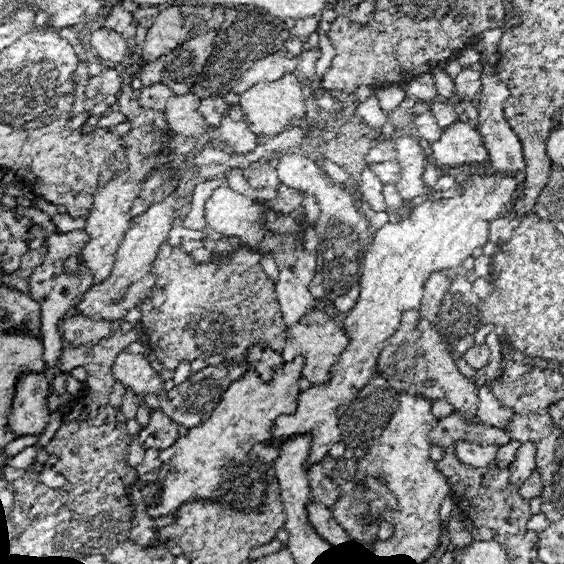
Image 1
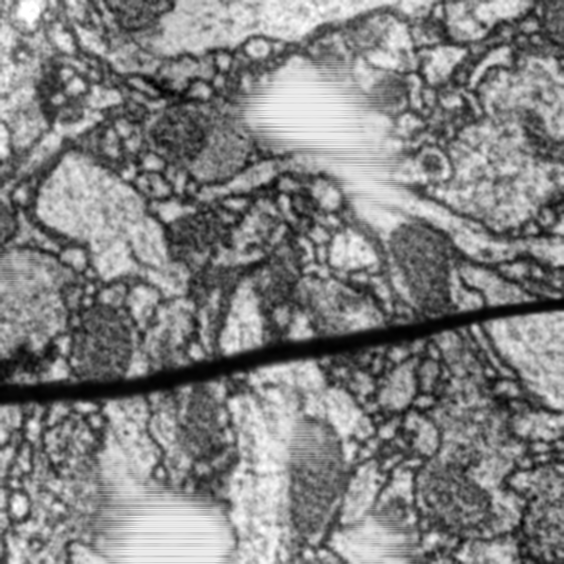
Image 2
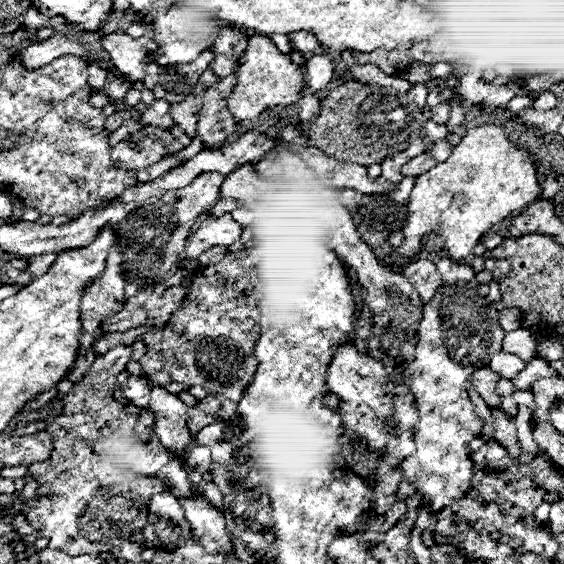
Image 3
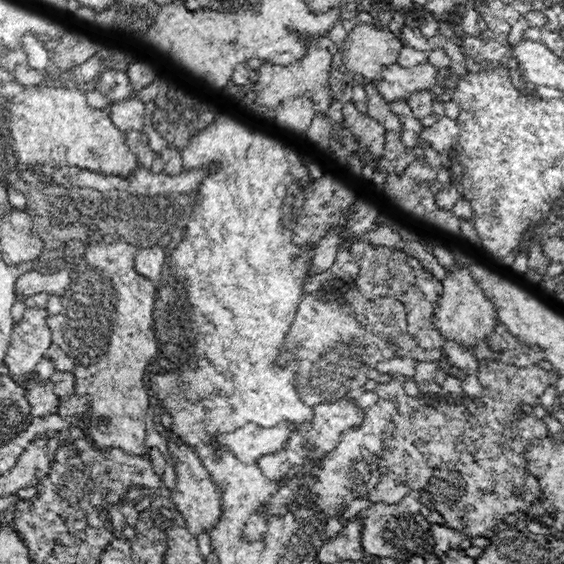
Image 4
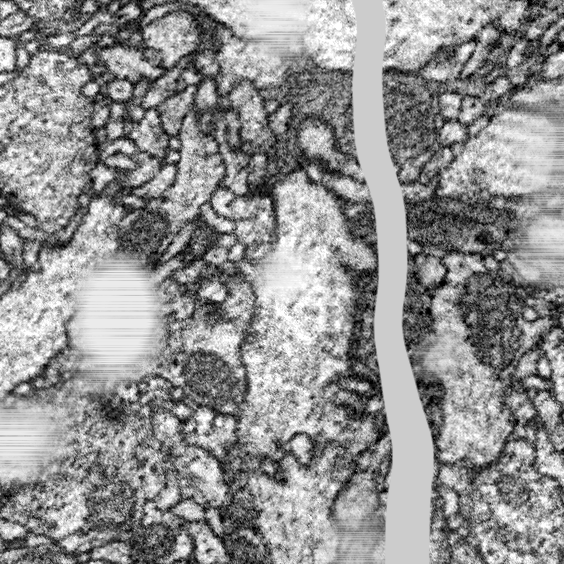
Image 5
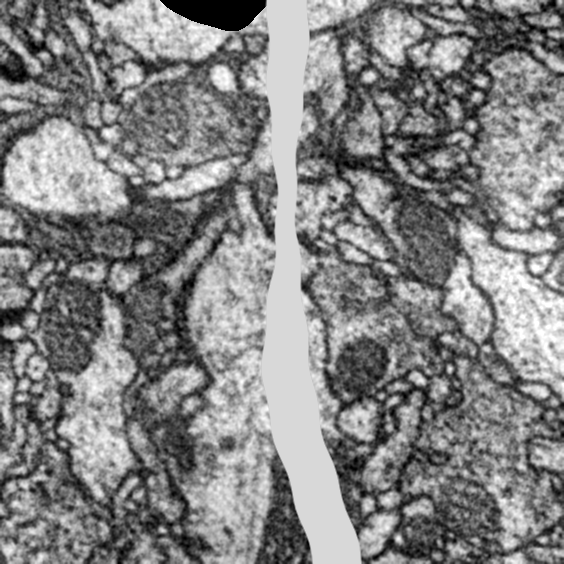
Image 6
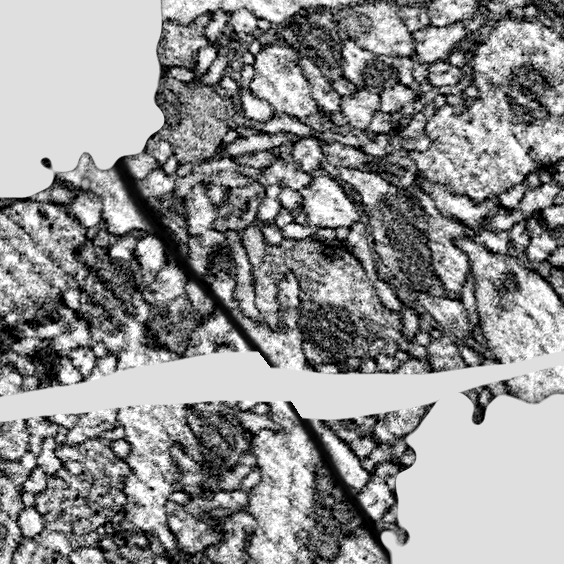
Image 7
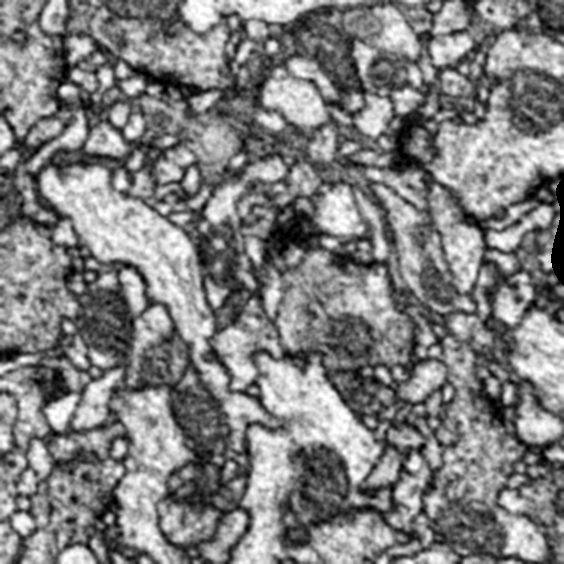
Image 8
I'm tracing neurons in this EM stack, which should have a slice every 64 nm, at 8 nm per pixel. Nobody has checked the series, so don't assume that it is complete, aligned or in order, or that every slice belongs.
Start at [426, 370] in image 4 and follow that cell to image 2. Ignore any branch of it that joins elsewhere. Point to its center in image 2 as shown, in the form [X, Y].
[430, 374]

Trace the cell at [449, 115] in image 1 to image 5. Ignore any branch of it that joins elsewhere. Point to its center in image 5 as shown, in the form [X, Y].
[450, 106]

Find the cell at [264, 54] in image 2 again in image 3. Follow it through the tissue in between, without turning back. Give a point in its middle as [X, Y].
[302, 42]

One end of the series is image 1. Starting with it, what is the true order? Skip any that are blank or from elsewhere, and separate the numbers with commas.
1, 8, 7, 2, 3, 6, 5, 4

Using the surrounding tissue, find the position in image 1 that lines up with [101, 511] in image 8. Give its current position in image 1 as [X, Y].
[462, 511]

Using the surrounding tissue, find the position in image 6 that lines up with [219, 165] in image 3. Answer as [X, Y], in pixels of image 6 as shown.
[352, 164]

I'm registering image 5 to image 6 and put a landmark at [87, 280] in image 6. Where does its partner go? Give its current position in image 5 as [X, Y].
[466, 277]

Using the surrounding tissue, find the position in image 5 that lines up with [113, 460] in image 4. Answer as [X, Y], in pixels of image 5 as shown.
[475, 465]

